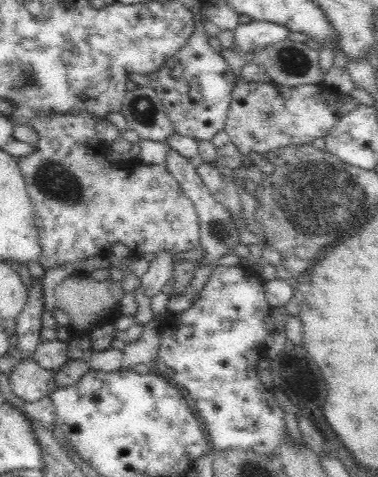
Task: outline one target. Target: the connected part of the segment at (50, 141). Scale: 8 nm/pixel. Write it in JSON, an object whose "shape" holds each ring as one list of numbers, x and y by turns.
{"shape":[[71,111,69,113,49,113,48,115,35,115,27,123,21,123,33,129,38,135,37,143,33,153,25,155,18,161,18,167,23,176,27,193,32,201,35,215,36,226,39,231,39,241,41,246,40,265,45,269,56,265,66,264,73,268,78,261,93,257,94,255,106,257,114,243,123,243,130,249,131,257,139,258,143,253,157,253,157,251,170,251,173,254,187,252,199,245,200,231,196,210,192,201,186,196,179,182,173,177,166,163,156,165,141,164,132,161,111,161,106,158,99,149,100,137,96,133,96,119,87,111]]}

